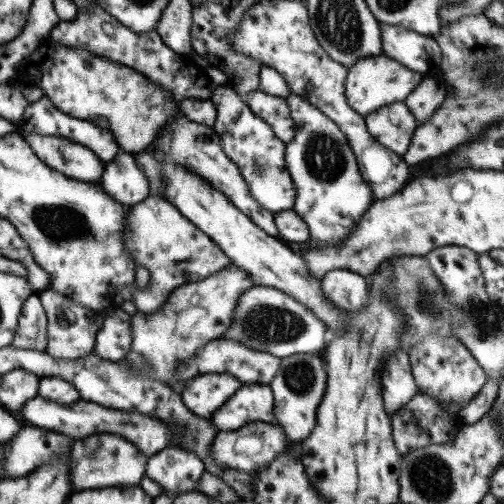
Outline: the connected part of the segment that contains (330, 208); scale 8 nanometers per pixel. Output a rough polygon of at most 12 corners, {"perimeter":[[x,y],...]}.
{"perimeter":[[303,96],[286,168],[312,248],[344,241],[373,204],[340,127]]}

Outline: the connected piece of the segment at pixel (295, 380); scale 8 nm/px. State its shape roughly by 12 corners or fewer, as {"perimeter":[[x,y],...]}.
{"perimeter":[[318,354],[281,357],[270,381],[290,444],[314,429],[328,370]]}

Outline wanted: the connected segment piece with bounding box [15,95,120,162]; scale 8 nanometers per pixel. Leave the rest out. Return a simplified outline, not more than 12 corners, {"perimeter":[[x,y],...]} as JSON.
{"perimeter":[[46,95],[17,130],[84,144],[105,162],[120,152],[112,132],[60,112]]}

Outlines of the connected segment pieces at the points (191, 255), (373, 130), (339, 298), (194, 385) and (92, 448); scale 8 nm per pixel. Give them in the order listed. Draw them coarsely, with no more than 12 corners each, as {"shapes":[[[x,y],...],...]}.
{"shapes":[[[165,198],[130,206],[122,239],[156,312],[178,286],[230,265]],[[404,101],[365,116],[370,135],[401,156],[418,126]],[[349,270],[320,278],[326,300],[344,311],[368,301],[368,278]],[[228,374],[198,376],[180,392],[186,409],[212,416],[242,386]],[[127,438],[74,440],[74,490],[140,486],[148,457]]]}

